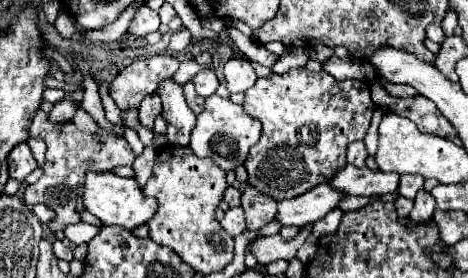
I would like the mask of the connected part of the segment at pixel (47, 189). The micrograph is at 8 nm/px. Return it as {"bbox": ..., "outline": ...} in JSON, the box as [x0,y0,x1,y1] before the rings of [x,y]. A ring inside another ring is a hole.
{"bbox":[24,110,136,234],"outline":[[[38,110],[32,118],[32,126],[30,126],[30,136],[32,138],[42,138],[48,146],[46,150],[46,164],[44,174],[40,176],[40,180],[32,186],[26,186],[24,190],[24,202],[28,206],[34,204],[44,204],[50,210],[54,210],[54,220],[50,220],[46,226],[52,234],[64,230],[68,224],[76,224],[80,220],[80,214],[86,210],[84,202],[82,202],[82,192],[84,192],[84,176],[86,172],[112,172],[114,168],[120,166],[128,166],[136,160],[136,156],[132,154],[132,148],[128,146],[128,142],[124,140],[124,136],[100,128],[96,134],[86,134],[80,132],[74,122],[60,122],[54,124],[48,120],[48,114]]]}

